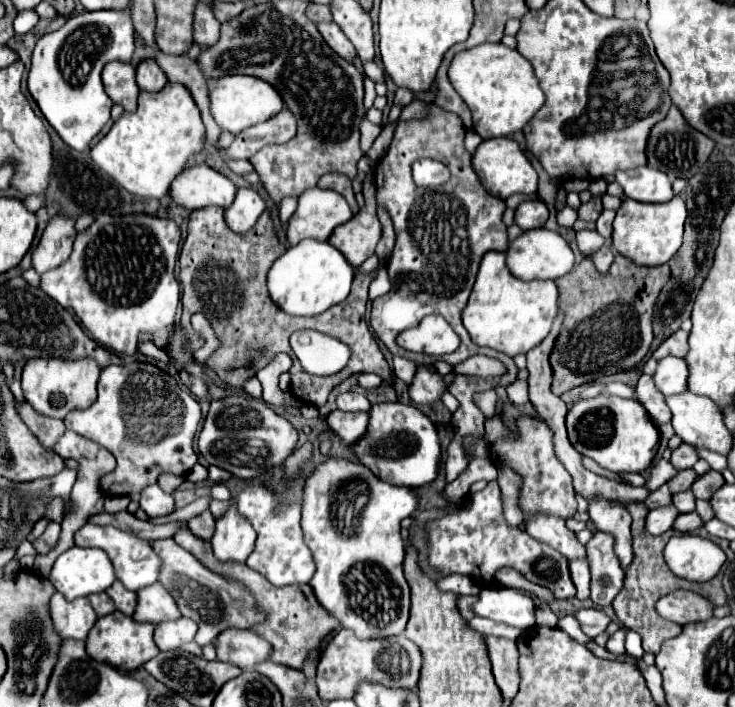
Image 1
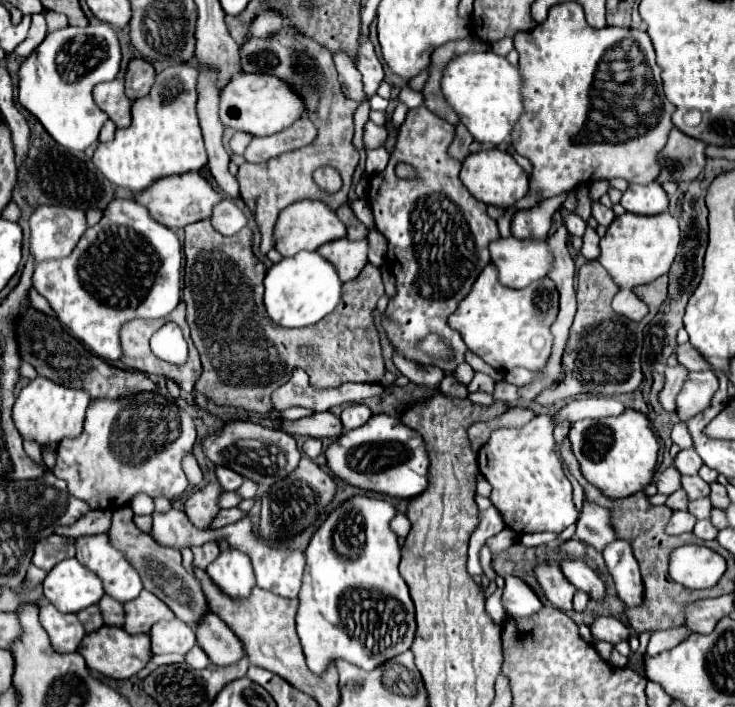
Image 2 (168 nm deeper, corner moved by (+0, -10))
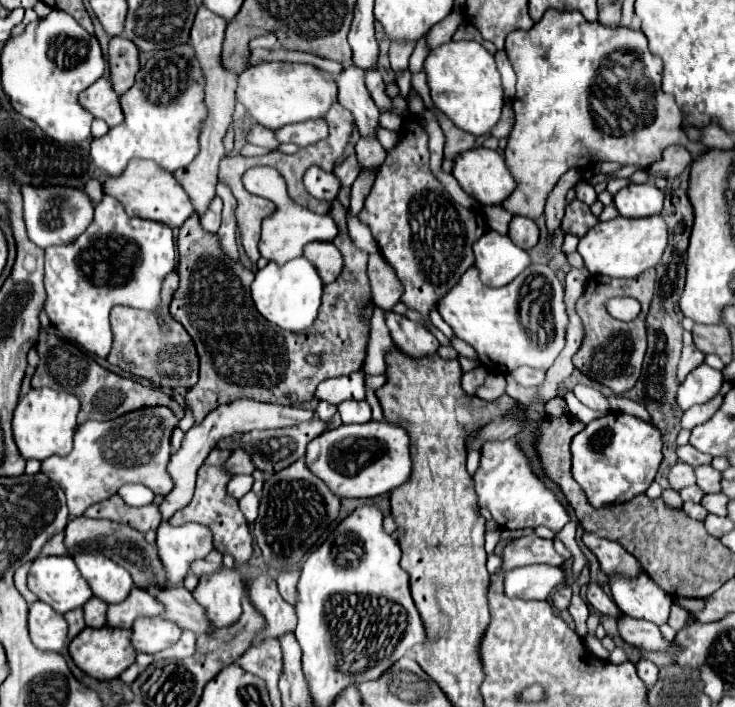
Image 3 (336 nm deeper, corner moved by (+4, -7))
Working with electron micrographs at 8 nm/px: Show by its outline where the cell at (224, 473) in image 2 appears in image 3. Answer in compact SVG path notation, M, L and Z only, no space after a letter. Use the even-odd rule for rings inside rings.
M234 450L232 456L226 460L224 468L236 476L236 474L252 474L254 472L254 466L250 464L250 456L246 456L246 452L242 450Z

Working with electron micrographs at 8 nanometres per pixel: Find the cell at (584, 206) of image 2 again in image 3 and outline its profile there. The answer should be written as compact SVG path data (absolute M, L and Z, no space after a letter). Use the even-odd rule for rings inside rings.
M574 200L572 204L566 206L566 214L562 218L562 228L576 234L576 236L586 236L586 232L590 228L594 228L598 224L598 218L592 216L590 208L586 204L582 204L580 200Z

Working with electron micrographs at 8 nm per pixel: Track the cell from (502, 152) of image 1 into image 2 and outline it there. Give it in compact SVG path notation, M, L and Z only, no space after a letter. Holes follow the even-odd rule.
M490 149L490 151L478 151L466 157L460 171L462 183L468 187L468 191L486 205L496 205L502 209L512 207L516 201L520 201L528 193L528 175L526 171L512 159L512 155Z

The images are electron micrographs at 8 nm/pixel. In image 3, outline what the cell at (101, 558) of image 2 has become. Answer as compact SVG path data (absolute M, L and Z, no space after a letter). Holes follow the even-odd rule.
M76 554L74 562L80 568L84 580L90 584L94 596L106 600L108 604L126 600L134 586L130 574L120 564L102 554Z

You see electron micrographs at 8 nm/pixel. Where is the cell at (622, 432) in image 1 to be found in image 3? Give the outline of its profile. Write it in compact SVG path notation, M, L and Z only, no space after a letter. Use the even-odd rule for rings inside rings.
M606 414L592 420L572 438L572 474L592 506L632 500L654 480L662 460L660 430L632 414Z

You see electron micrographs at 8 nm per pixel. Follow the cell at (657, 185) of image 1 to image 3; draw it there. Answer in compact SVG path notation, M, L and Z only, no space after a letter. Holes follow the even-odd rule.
M652 182L630 184L614 194L614 206L626 218L646 218L660 214L664 202L664 192Z

